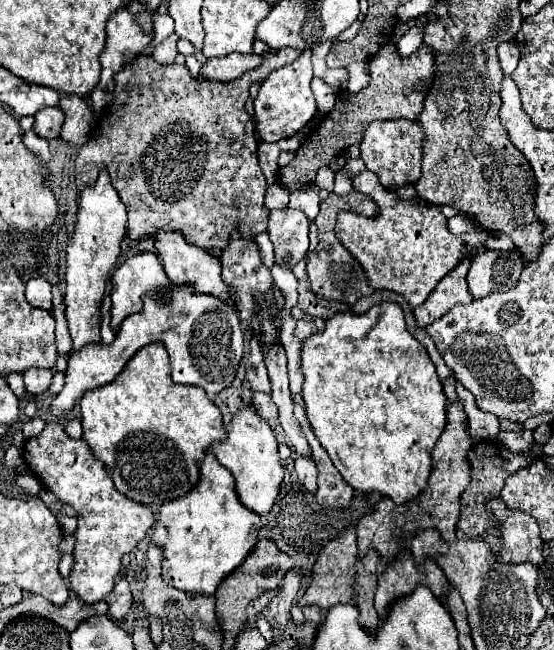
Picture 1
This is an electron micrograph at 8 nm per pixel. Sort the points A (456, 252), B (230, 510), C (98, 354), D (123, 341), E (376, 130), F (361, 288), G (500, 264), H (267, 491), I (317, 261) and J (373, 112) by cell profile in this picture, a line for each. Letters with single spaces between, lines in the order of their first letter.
A
B
C D
E
F I
G
H
J

